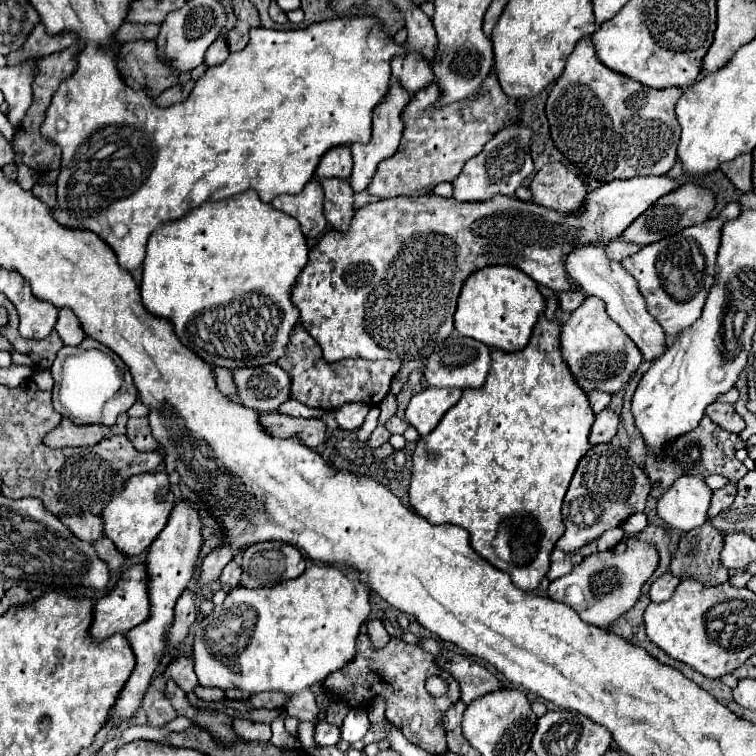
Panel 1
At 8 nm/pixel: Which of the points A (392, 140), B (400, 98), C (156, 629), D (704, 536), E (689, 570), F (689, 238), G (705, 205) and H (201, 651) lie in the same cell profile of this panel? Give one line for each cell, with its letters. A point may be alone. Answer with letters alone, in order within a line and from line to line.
A B
C
D E
F
G
H

